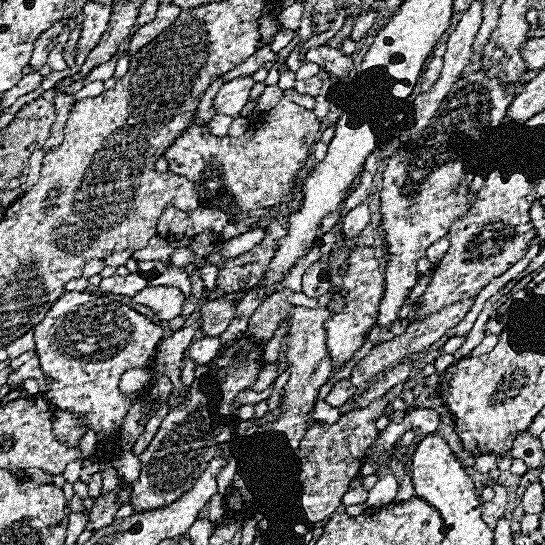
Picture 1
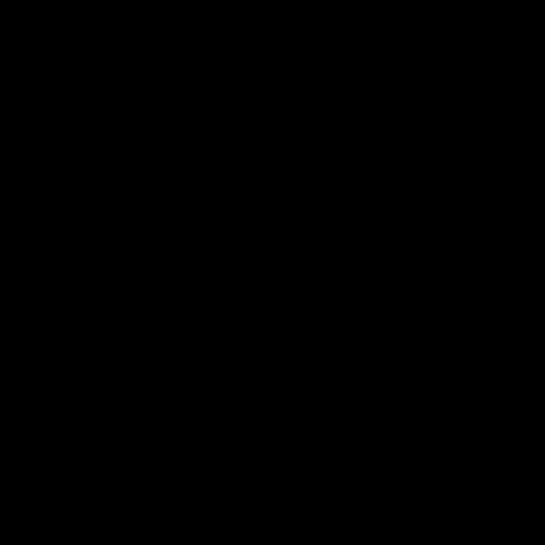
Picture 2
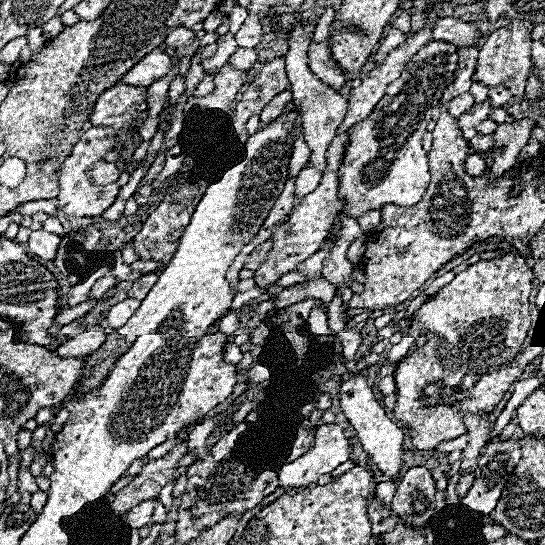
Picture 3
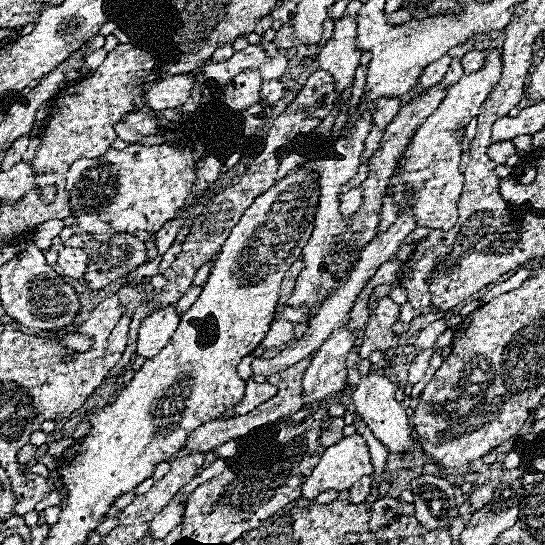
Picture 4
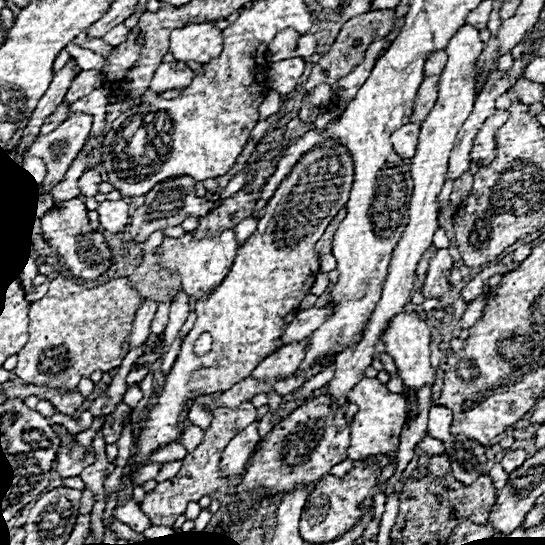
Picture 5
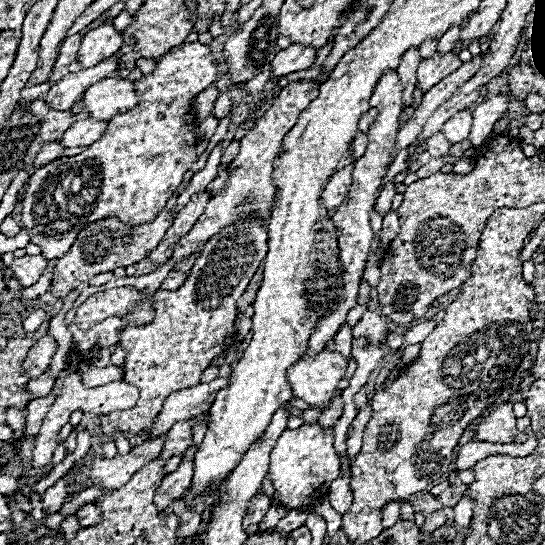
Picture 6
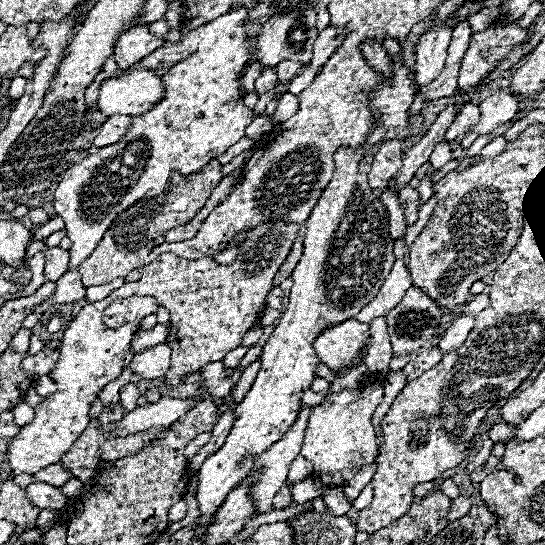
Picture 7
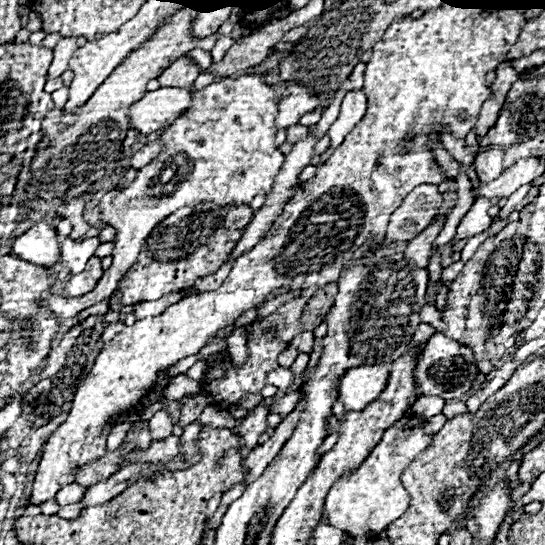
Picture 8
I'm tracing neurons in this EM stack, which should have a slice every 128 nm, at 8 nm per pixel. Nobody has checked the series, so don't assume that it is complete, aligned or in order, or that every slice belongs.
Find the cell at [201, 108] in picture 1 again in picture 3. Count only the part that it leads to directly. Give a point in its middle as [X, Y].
[180, 37]

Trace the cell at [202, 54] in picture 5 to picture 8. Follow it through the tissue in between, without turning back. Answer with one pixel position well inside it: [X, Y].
[157, 109]

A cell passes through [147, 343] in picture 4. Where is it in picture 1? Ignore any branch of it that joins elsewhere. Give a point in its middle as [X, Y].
[203, 351]

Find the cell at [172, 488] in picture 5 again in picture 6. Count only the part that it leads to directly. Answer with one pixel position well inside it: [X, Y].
[128, 513]

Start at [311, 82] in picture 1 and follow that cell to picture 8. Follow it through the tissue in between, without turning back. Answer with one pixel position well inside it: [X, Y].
[295, 133]

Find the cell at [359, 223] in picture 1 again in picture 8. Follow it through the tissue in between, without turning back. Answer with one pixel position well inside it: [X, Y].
[422, 208]

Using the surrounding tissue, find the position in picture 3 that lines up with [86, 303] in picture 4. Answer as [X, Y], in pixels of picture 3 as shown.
[51, 283]

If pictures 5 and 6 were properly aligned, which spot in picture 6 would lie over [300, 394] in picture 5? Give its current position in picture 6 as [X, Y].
[224, 449]

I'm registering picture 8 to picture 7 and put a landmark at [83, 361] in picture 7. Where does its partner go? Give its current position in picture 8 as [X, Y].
[120, 379]

